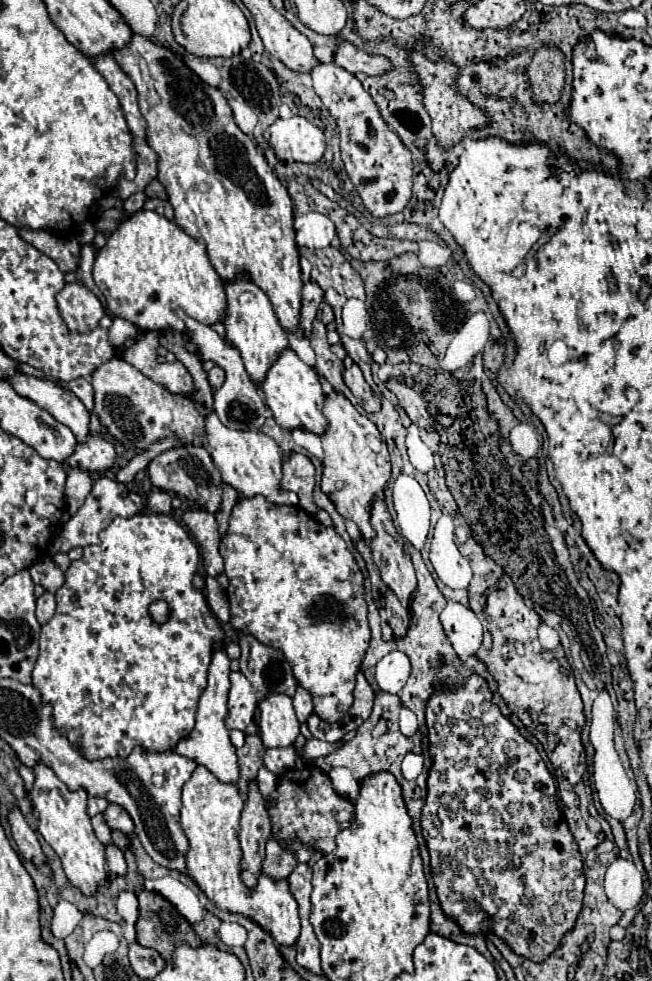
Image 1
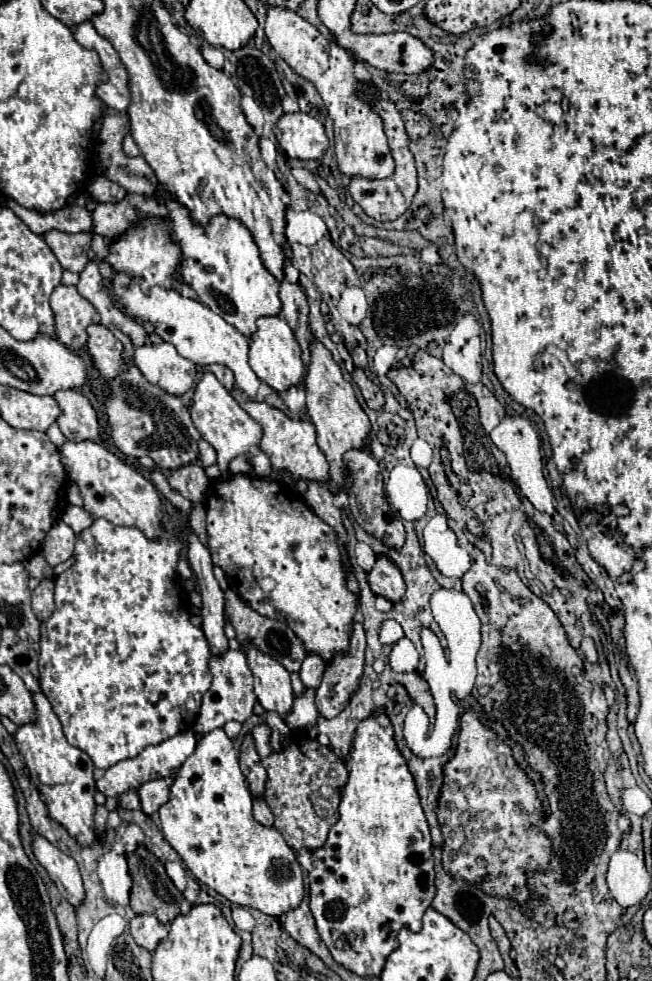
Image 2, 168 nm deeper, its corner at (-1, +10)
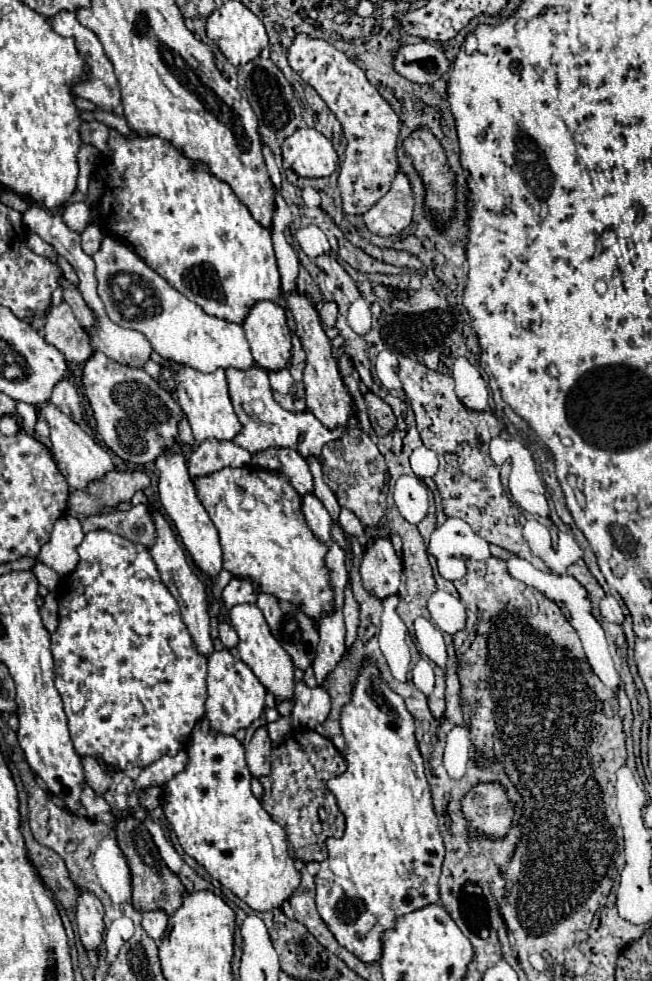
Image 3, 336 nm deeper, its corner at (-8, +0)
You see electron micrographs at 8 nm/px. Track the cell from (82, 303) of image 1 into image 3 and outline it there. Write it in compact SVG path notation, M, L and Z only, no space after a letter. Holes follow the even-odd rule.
M65 301L57 307L51 307L43 327L43 337L49 345L57 347L65 355L67 363L85 363L93 353L87 331L79 325Z

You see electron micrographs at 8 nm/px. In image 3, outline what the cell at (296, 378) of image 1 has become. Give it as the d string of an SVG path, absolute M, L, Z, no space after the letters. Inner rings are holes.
M257 301L241 325L255 363L267 371L283 369L291 361L291 335L285 309L273 301Z

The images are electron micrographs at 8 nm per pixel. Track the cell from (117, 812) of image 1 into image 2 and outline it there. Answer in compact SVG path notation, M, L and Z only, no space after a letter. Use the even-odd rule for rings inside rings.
M126 791L124 795L118 797L118 803L122 809L138 809L140 803L138 803L138 795L136 791Z

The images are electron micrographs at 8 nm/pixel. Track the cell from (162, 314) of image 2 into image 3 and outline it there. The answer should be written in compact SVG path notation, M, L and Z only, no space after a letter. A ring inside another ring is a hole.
M105 237L99 251L93 253L93 259L97 263L95 275L99 281L99 297L105 303L109 319L119 327L143 333L151 341L153 351L161 357L189 365L203 373L211 373L219 367L249 369L253 365L241 325L207 315L197 303L173 289L121 241ZM159 319L163 319L161 327Z

